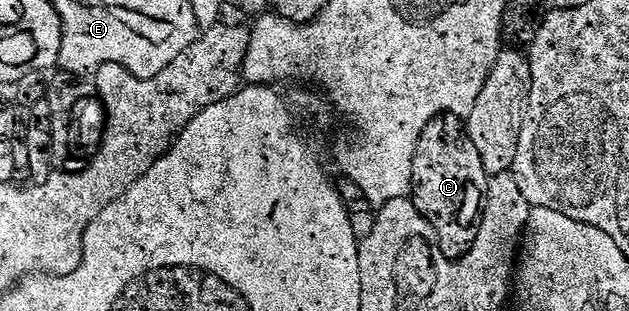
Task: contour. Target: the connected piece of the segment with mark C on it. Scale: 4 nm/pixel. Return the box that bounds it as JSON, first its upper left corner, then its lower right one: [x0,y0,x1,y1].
[414,115,490,248]

